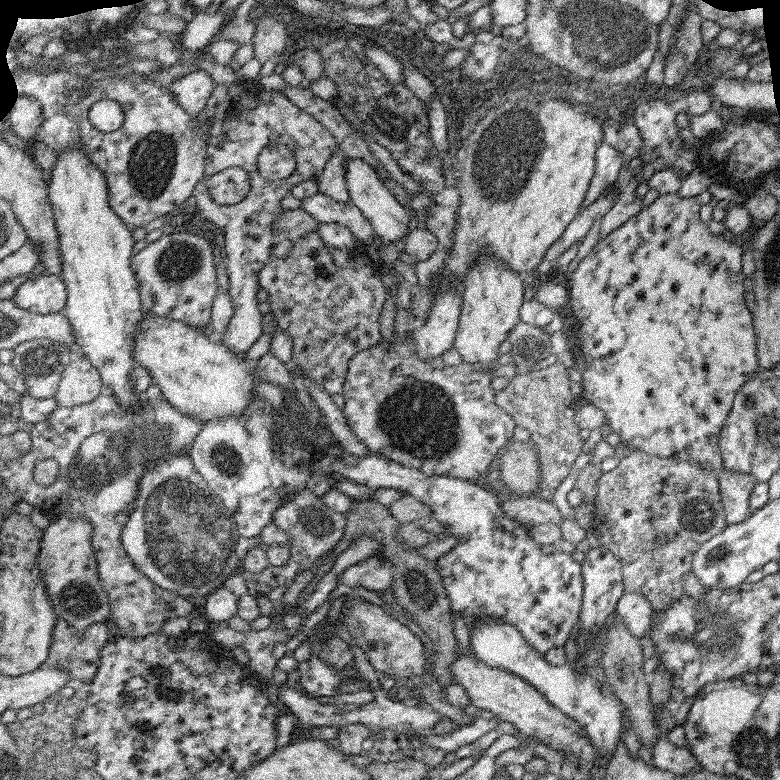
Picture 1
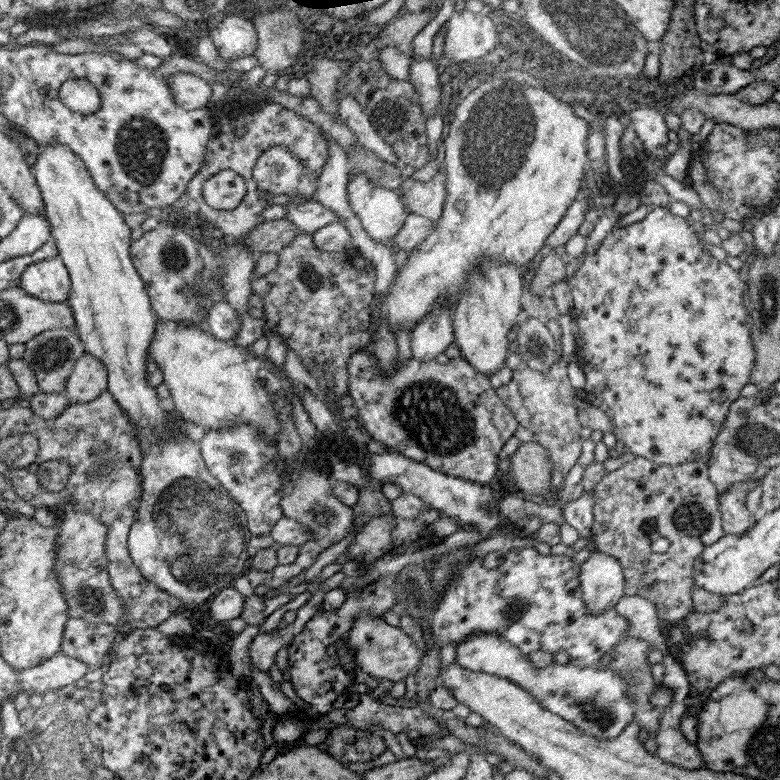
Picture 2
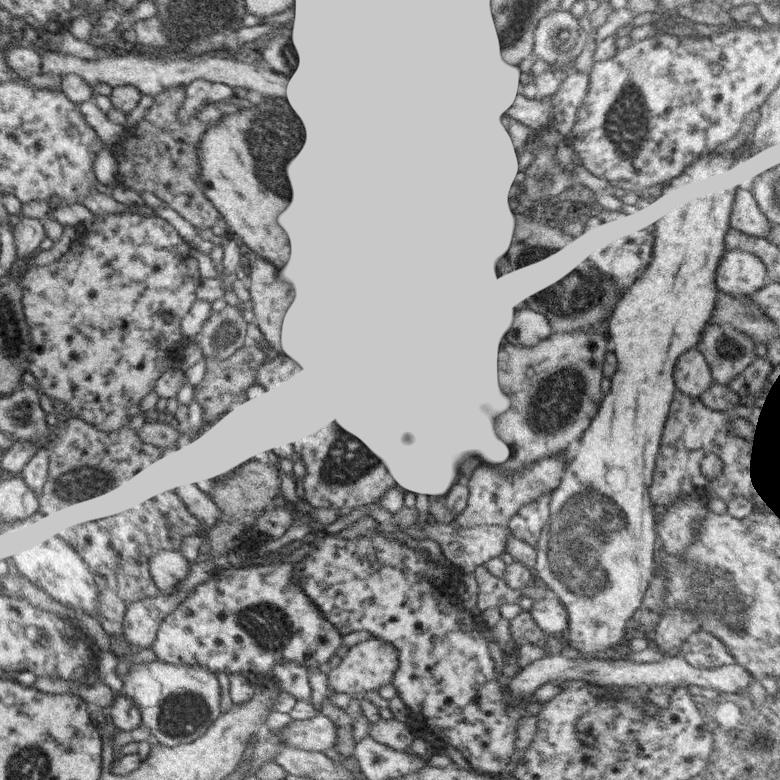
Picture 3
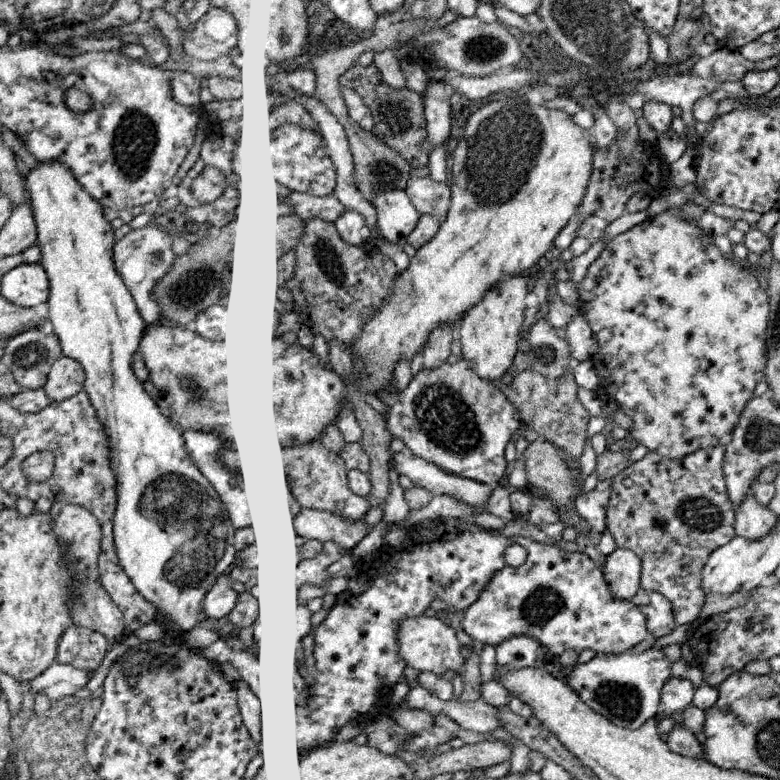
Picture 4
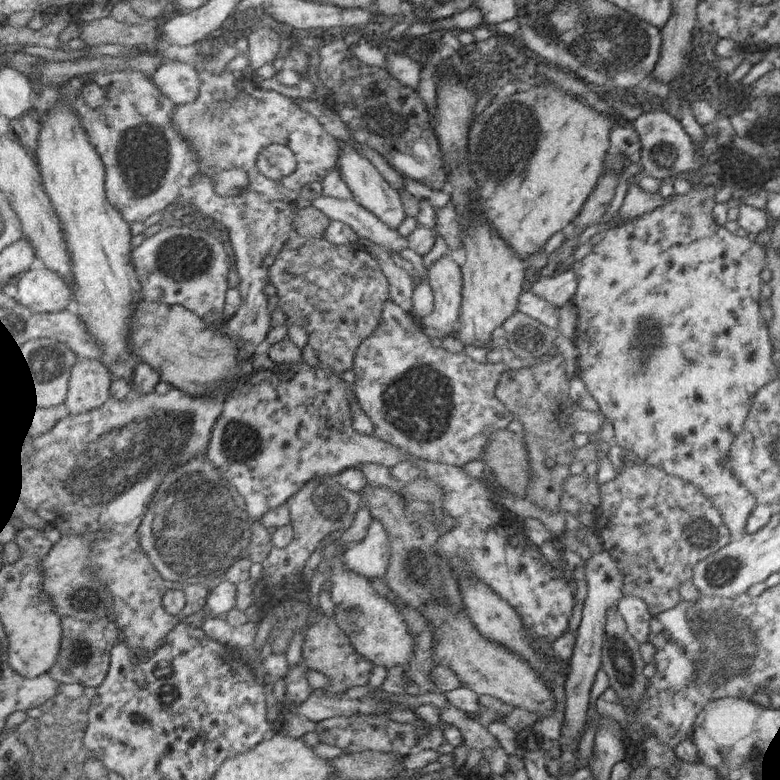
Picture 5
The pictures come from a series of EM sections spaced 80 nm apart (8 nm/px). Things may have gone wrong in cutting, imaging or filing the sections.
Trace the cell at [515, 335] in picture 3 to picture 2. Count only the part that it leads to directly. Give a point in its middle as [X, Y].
[223, 321]

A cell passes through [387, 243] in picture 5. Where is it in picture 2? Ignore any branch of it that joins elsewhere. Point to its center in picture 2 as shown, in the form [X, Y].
[311, 217]

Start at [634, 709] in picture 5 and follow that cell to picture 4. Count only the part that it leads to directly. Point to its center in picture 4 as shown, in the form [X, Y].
[777, 621]

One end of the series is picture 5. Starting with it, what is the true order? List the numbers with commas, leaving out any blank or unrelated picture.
5, 1, 2, 4, 3

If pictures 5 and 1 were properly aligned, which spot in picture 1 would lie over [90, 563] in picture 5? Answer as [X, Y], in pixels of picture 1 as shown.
[78, 558]

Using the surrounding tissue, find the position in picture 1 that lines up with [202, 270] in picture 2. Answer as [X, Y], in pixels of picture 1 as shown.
[207, 267]

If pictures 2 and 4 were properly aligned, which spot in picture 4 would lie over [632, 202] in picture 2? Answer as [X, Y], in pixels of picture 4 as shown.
[645, 198]

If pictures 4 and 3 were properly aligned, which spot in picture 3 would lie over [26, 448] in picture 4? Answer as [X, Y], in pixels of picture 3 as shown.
[728, 454]

